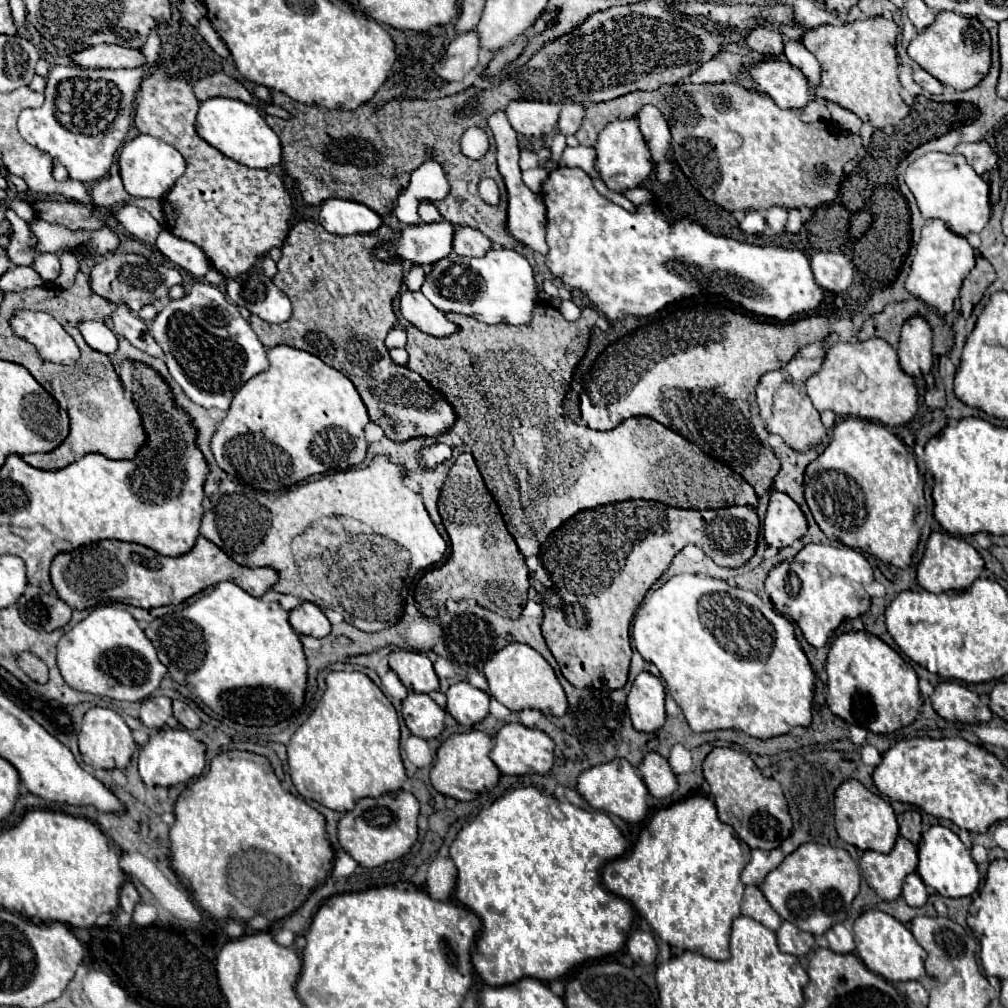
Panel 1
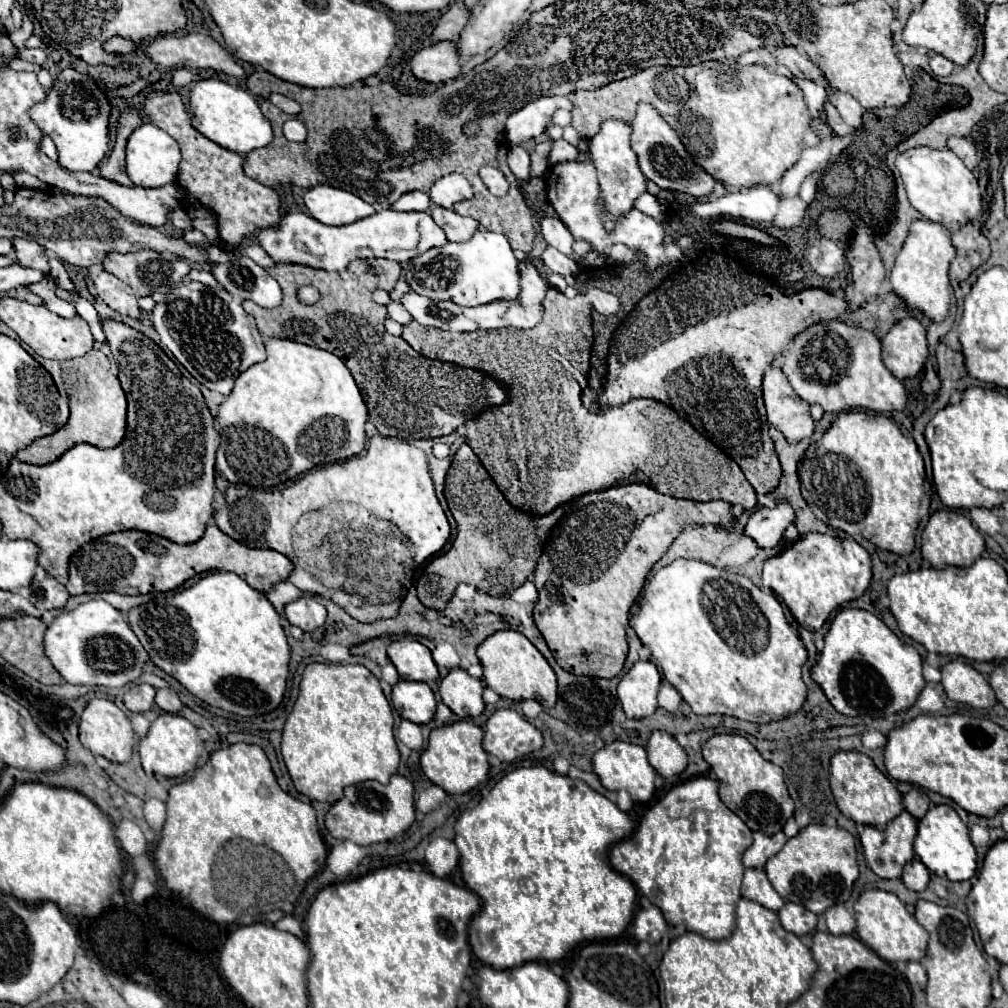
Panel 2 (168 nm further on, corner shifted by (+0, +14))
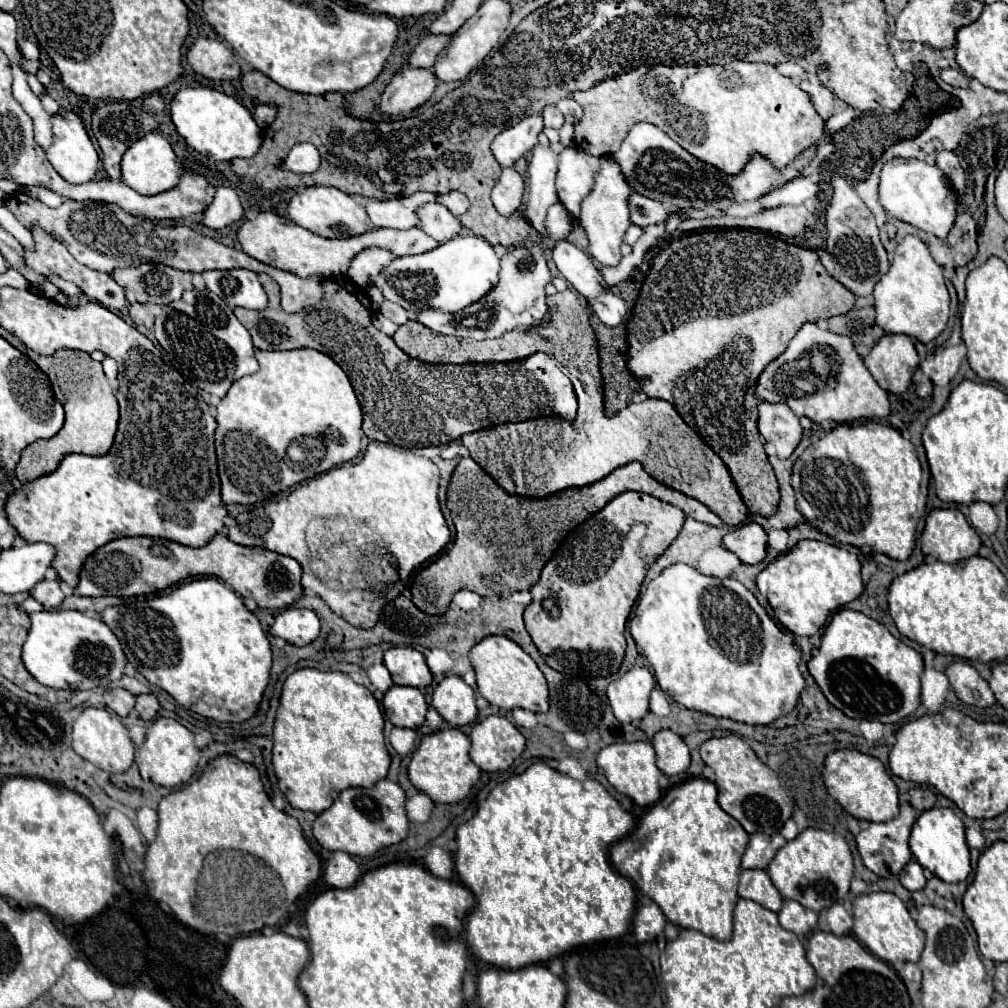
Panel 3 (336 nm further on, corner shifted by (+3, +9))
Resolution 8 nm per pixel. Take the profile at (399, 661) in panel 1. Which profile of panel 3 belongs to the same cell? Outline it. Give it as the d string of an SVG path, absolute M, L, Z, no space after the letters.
M391 647L385 651L385 667L391 671L391 677L397 685L425 689L433 681L423 653L413 647Z

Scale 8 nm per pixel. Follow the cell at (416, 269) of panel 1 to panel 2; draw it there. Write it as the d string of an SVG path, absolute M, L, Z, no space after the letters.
M400 278L400 280L396 282L396 286L394 286L394 292L390 292L390 304L386 304L388 316L394 318L394 320L400 322L400 324L408 324L408 322L412 320L412 316L406 312L406 308L404 308L402 302L400 302L400 296L402 296L400 290L406 290L406 288L408 288L406 280Z

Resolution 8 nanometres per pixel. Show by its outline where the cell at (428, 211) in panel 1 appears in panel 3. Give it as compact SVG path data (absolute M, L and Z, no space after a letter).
M449 191L445 195L437 195L437 201L441 205L445 205L455 217L463 215L469 209L469 199L463 193L459 193L459 191Z

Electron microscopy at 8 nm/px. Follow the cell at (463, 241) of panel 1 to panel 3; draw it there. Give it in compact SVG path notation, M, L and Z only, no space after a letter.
M441 203L423 205L419 209L419 219L419 227L439 243L457 237L463 229L461 221L455 215L451 215L451 211L447 211L447 207L443 207Z

